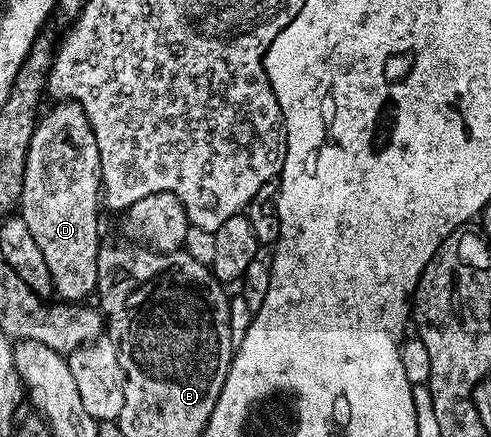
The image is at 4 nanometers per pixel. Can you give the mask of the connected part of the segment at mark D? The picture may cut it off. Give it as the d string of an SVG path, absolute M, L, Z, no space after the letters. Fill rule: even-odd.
M58 100L53 103L54 107L50 111L43 113L39 117L32 136L30 137L30 147L26 153L26 167L24 167L24 176L22 177L22 196L20 199L20 217L24 224L28 224L28 232L32 232L32 240L40 244L40 252L44 252L44 261L48 264L48 272L54 281L54 294L59 299L65 300L70 304L78 304L95 293L97 288L97 256L100 249L98 242L98 202L100 206L100 195L102 188L102 169L100 168L100 148L96 148L96 136L92 132L92 124L88 124L88 116L79 102L73 100Z

